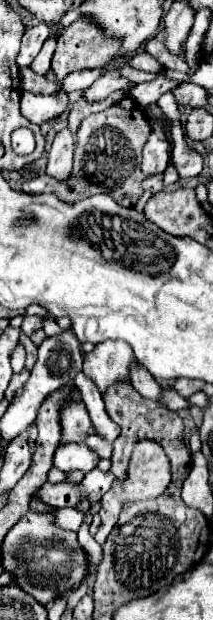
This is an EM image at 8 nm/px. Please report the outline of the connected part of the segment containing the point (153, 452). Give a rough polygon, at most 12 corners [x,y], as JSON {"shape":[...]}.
{"shape":[[137,440],[125,480],[101,498],[99,544],[123,504],[153,500],[171,482],[159,442]]}

